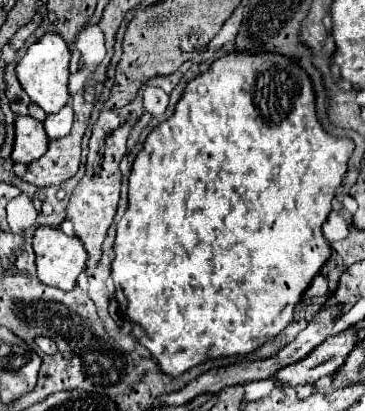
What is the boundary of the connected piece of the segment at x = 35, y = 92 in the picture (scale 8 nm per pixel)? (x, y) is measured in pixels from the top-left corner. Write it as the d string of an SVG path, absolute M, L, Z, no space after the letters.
M55 33L43 35L37 43L33 43L25 57L17 63L17 77L25 93L31 97L33 103L37 103L45 113L57 113L63 109L69 101L69 47L63 41L63 37L55 37Z

